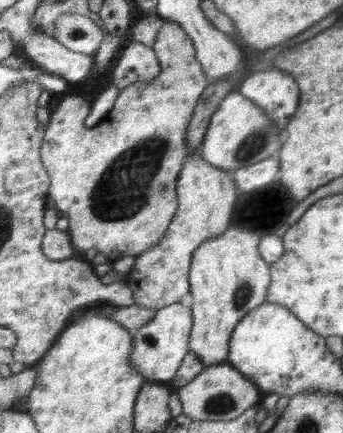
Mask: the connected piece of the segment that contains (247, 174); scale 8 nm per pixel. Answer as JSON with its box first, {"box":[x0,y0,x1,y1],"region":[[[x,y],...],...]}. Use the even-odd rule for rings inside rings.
{"box":[232,155,280,193],"region":[[[273,155],[257,164],[234,170],[232,179],[240,193],[248,193],[269,184],[279,175],[280,160]]]}

